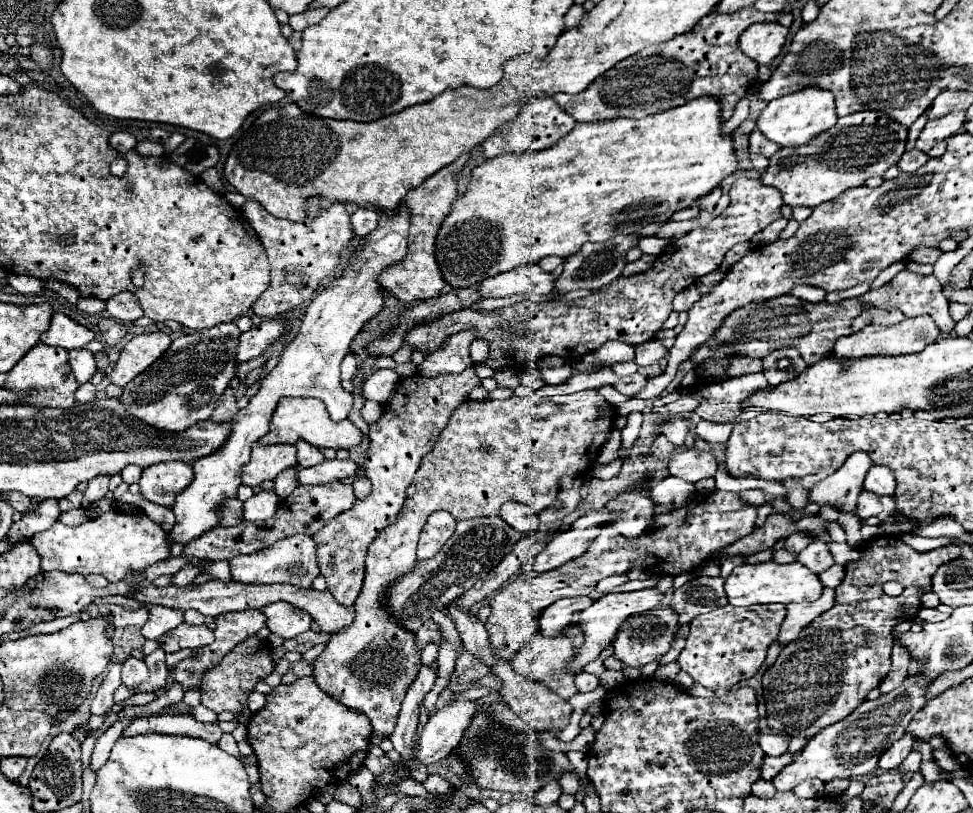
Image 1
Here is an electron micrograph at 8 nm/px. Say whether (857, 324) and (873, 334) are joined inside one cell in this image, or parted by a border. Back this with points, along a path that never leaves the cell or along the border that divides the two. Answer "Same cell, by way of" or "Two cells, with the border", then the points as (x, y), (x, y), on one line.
Two cells, with the border (851, 332), (860, 331), (860, 329), (863, 329), (864, 327), (873, 324), (896, 324), (900, 321), (903, 321), (903, 318), (905, 317)

